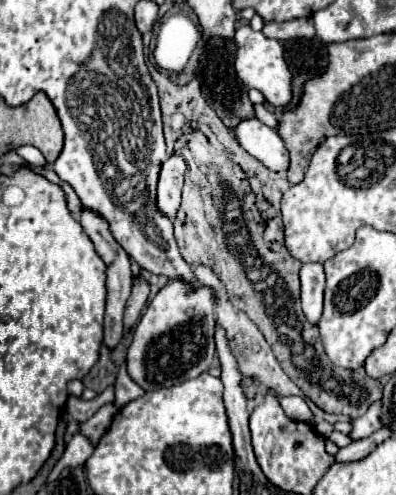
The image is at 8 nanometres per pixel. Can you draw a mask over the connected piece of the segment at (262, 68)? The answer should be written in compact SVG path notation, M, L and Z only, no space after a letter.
M239 25L235 33L237 43L237 59L235 71L247 89L257 89L265 95L267 103L273 107L287 107L293 99L291 93L291 71L283 57L283 45L277 39L265 37L261 31L253 31L249 25Z

